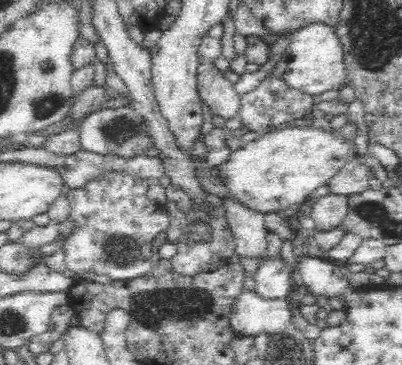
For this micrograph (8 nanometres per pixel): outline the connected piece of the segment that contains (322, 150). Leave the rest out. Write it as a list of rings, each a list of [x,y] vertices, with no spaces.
[[[311,124],[305,127],[284,127],[260,135],[256,140],[245,141],[241,148],[231,151],[229,158],[223,164],[217,165],[217,178],[227,190],[228,198],[243,205],[247,210],[254,210],[259,214],[282,214],[284,210],[308,200],[319,186],[326,184],[328,178],[356,156],[355,146],[345,141],[340,132],[333,136],[315,129]]]

